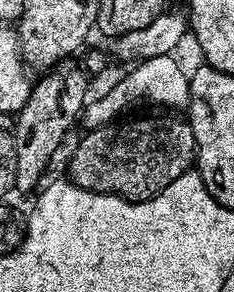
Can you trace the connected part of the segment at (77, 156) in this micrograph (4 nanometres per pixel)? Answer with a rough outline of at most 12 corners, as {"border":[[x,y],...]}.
{"border":[[190,120],[86,130],[66,176],[127,201],[197,161]]}

